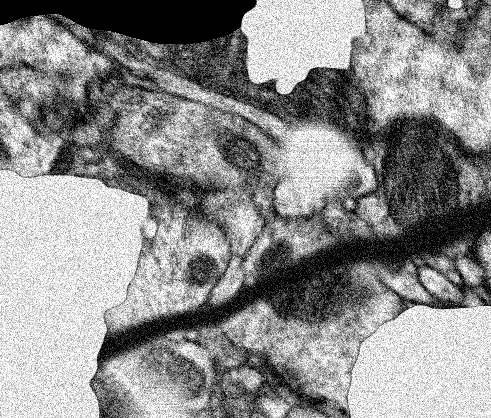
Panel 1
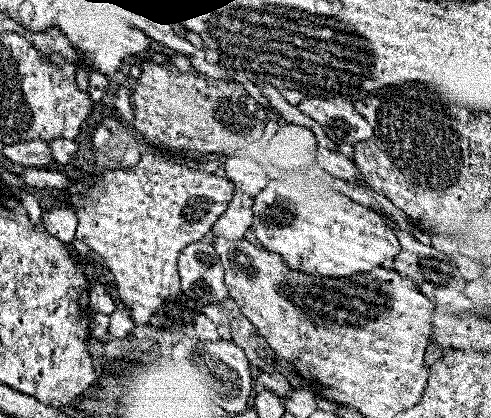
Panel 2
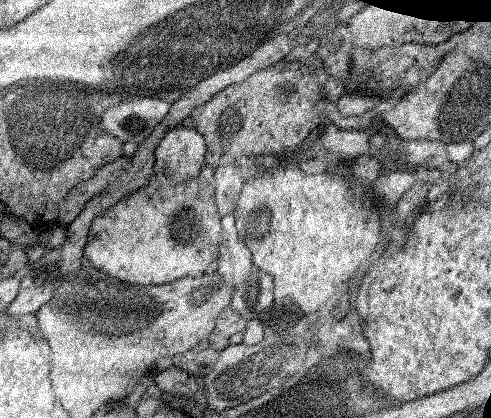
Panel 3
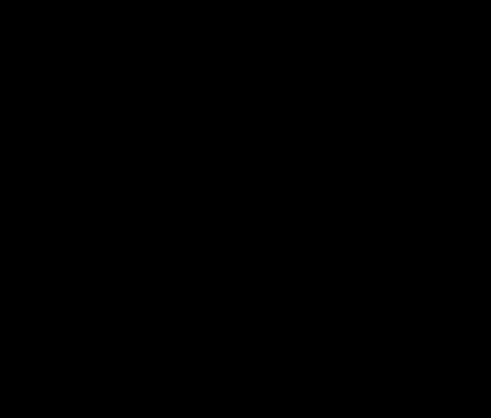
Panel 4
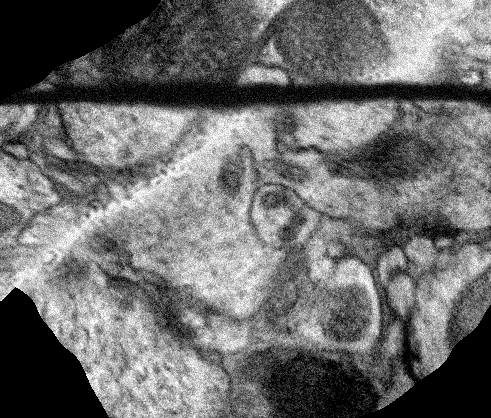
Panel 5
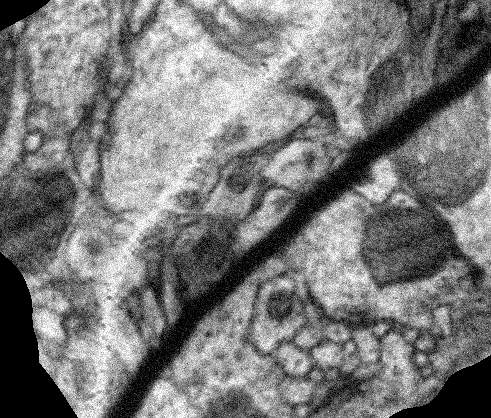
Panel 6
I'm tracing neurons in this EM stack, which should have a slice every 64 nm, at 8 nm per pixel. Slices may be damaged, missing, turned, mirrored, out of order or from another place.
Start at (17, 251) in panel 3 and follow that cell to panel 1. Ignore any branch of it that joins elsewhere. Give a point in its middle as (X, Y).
(440, 263)

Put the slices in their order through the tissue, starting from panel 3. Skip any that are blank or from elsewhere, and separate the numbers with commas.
3, 1, 2, 5, 6

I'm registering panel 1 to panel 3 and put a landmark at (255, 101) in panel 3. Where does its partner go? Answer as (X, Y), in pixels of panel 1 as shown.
(202, 128)

